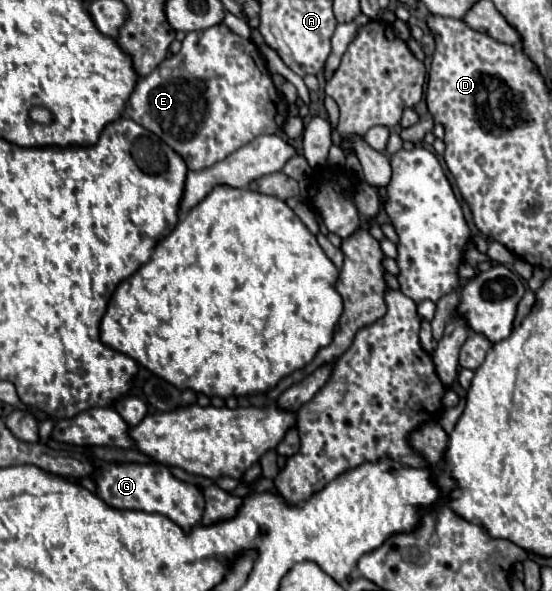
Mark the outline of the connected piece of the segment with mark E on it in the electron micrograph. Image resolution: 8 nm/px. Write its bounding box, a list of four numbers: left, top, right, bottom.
[125,23,287,171]

